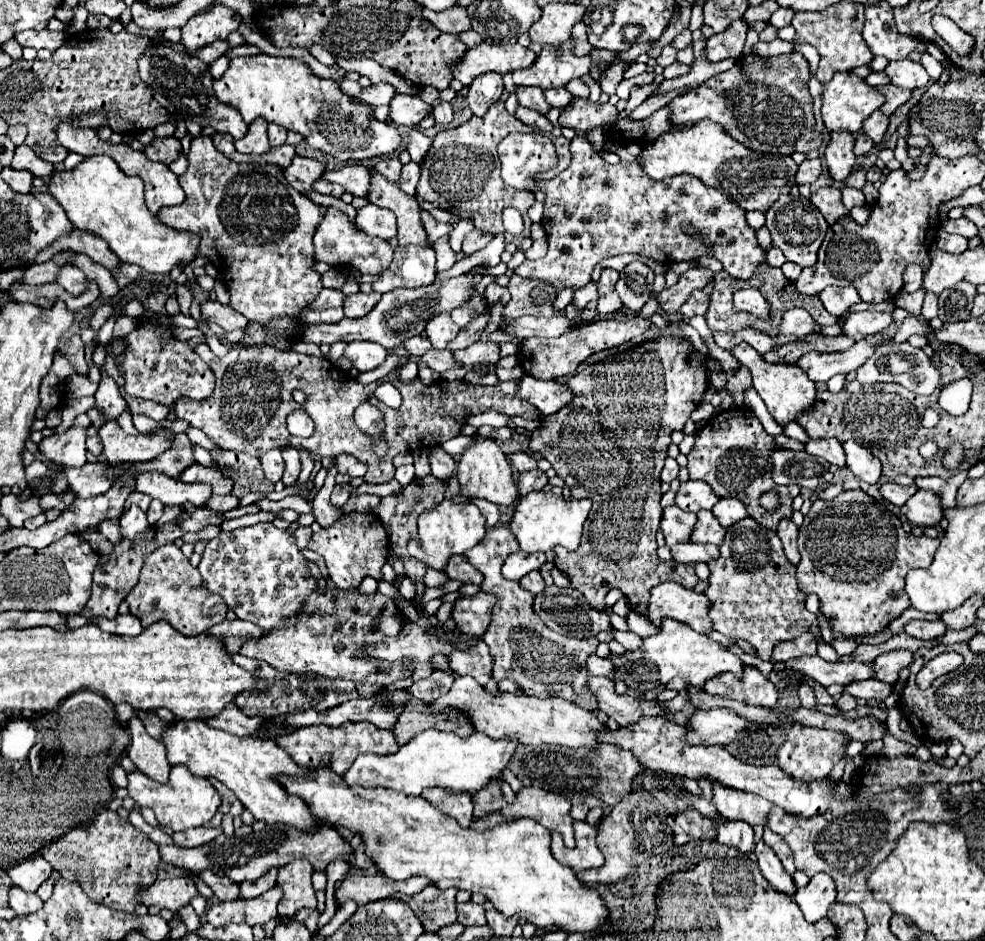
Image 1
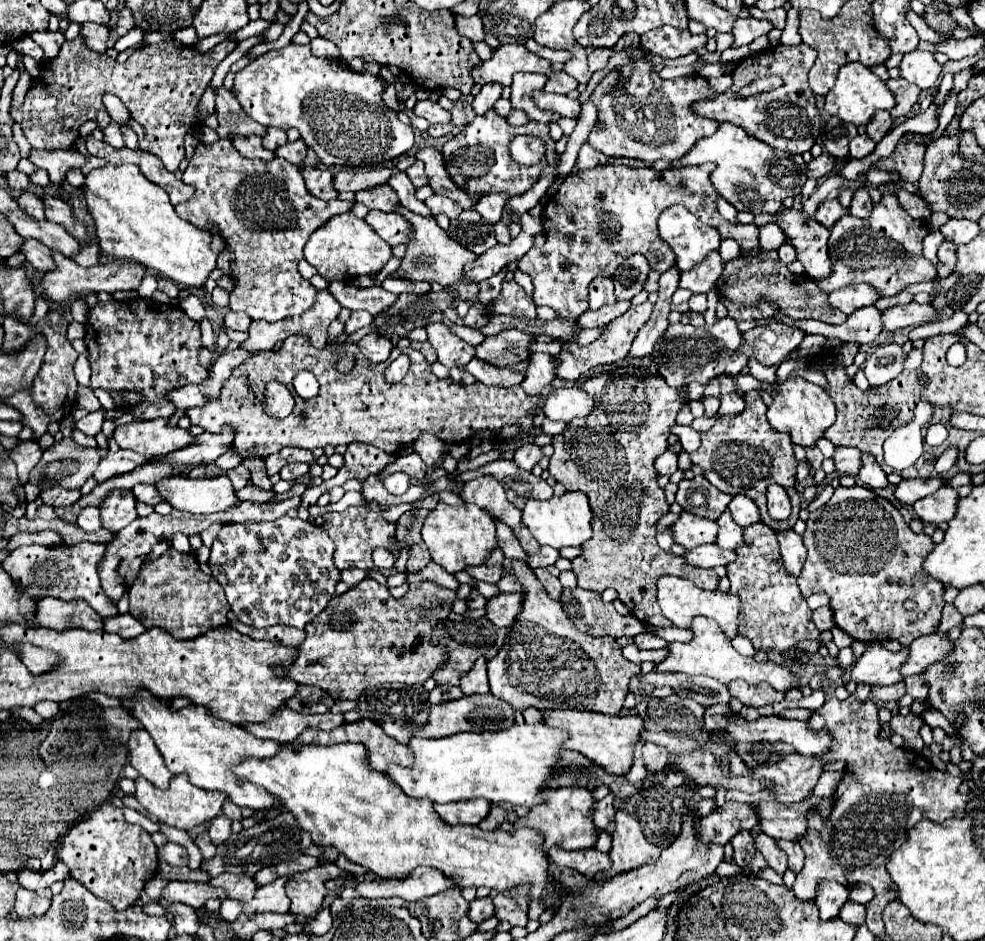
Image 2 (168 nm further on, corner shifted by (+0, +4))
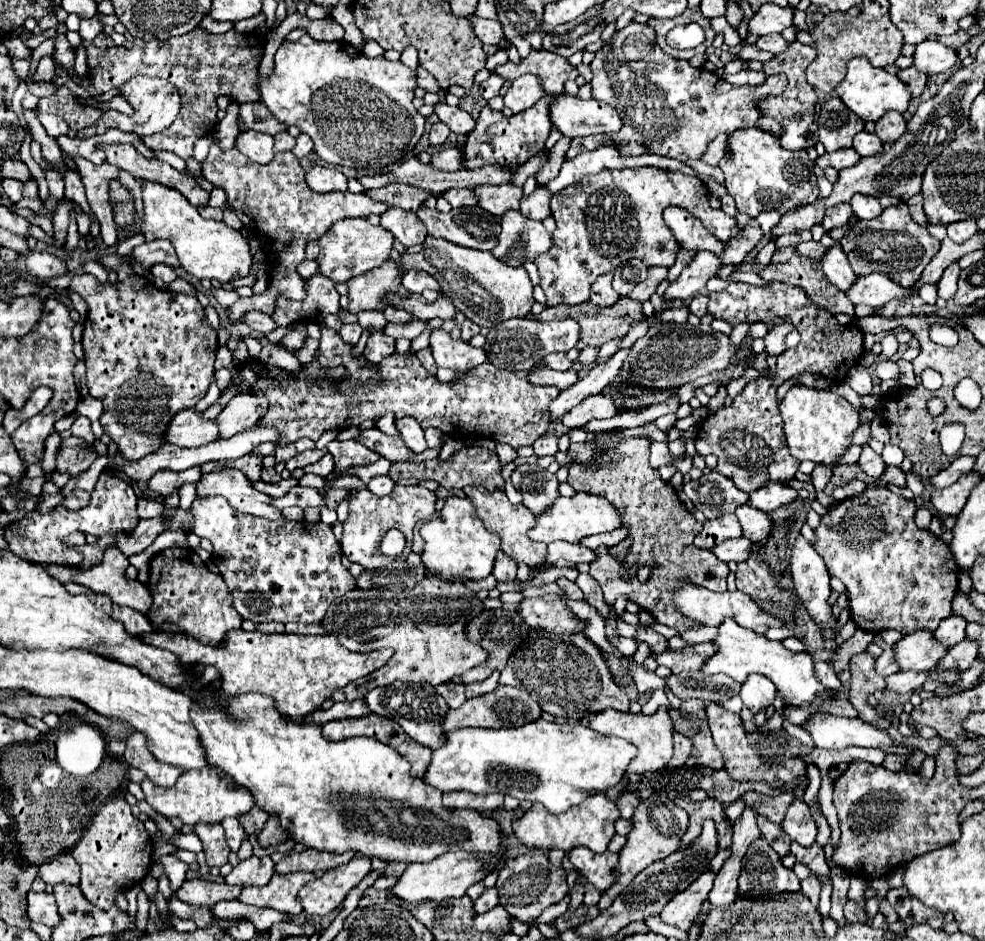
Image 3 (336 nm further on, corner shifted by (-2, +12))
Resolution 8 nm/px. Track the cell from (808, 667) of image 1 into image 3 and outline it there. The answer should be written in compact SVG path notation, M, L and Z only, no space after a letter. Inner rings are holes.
M927 630L905 634L899 642L893 644L893 654L895 662L899 664L899 670L927 672L937 664L939 658L945 656L945 652L947 648L935 642L933 632Z

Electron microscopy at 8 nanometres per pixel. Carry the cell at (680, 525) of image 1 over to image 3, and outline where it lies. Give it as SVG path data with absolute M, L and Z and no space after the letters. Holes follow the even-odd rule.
M733 514L719 516L715 520L705 520L701 532L695 536L695 544L699 548L711 548L725 538L739 538L741 526Z

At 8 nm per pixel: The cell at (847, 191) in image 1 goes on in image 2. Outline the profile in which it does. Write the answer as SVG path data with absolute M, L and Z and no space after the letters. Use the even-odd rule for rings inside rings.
M865 188L855 190L855 196L853 196L851 206L849 206L849 214L857 216L857 218L869 218L871 210L873 210L873 202L869 198L869 192Z

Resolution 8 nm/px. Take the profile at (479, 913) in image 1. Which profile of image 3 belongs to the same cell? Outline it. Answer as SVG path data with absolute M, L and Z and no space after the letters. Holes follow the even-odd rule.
M485 888L485 892L473 902L477 912L489 912L497 904L499 904L499 900L497 900L497 890L495 888Z

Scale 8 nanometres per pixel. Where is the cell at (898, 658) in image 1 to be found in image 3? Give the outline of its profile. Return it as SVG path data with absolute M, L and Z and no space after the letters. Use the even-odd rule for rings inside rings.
M949 616L945 618L945 622L941 622L941 626L933 634L937 642L941 642L945 648L953 648L965 640L965 626L967 626L965 618Z

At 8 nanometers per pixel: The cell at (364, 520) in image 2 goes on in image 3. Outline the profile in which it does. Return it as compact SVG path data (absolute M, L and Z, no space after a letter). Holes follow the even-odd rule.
M395 486L389 496L381 496L381 498L371 494L369 490L353 490L349 498L349 518L343 522L343 536L341 536L343 554L351 562L361 564L367 570L389 566L393 558L383 556L379 550L379 544L389 528L397 528L409 540L409 546L399 556L399 560L407 560L407 556L411 554L411 544L413 544L413 528L419 520L425 520L435 512L435 500L437 500L435 492L423 486Z

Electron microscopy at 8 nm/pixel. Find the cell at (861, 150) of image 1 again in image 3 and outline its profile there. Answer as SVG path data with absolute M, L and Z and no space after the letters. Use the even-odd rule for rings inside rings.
M859 132L853 140L853 148L861 154L861 156L873 156L877 152L881 152L883 148L883 142L877 138L877 134L873 132Z

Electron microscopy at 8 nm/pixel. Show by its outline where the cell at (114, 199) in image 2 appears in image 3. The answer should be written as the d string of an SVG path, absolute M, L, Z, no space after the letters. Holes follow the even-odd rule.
M141 182L143 192L143 218L139 234L147 242L165 238L173 244L181 268L195 276L195 278L217 278L219 282L229 282L231 276L247 276L251 268L251 252L247 238L241 236L241 232L225 226L223 222L205 220L199 216L197 208L191 206L177 190L171 190L167 186L155 184L155 182Z

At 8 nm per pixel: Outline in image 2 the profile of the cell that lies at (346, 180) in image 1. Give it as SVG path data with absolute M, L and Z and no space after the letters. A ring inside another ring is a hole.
M389 184L377 186L375 190L363 190L355 196L355 200L359 204L365 204L369 210L383 210L383 212L395 212L399 206L399 198Z

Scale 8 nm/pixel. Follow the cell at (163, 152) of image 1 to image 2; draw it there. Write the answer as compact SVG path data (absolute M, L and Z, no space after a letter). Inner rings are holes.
M75 38L61 46L59 58L49 62L49 78L43 74L43 84L33 82L25 94L23 106L11 110L11 118L21 124L33 148L67 150L77 140L81 124L87 120L95 120L101 130L111 122L105 106L101 104L101 94L111 92L121 98L133 120L145 130L145 138L138 141L139 149L156 155L169 172L175 172L185 158L185 134L197 130L201 94L209 86L219 62L233 48L235 42L227 40L203 54L195 46L165 40L153 46L135 48L127 62L117 62L107 54L89 50L83 38Z

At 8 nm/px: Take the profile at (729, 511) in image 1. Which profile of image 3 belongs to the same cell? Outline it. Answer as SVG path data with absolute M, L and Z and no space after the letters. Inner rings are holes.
M771 482L769 486L763 486L761 490L755 490L753 494L749 494L749 504L753 504L757 510L769 514L769 512L777 510L779 506L793 502L795 498L797 498L797 490Z

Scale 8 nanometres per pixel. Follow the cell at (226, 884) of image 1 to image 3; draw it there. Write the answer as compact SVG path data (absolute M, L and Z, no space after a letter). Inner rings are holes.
M251 856L247 860L241 860L231 872L229 876L225 876L227 884L239 884L239 886L265 886L271 876L275 874L273 868L273 860L269 856L257 858Z

